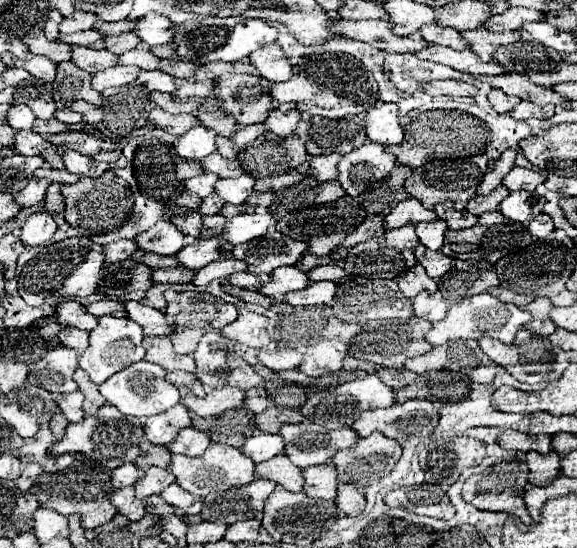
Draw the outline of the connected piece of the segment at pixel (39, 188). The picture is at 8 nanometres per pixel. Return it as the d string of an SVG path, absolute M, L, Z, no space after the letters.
M34 177L34 179L32 179L32 181L30 181L22 191L20 191L20 195L16 195L16 201L18 201L22 207L42 203L42 201L44 201L44 197L46 197L48 185L50 185L50 181Z

